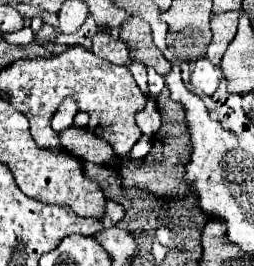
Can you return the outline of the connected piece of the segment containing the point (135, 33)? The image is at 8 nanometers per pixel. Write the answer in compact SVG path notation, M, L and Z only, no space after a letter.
M138 17L128 19L120 27L120 39L128 45L132 61L138 61L146 67L154 67L160 75L170 73L170 63L164 59L164 55L154 45L148 23L144 23Z

